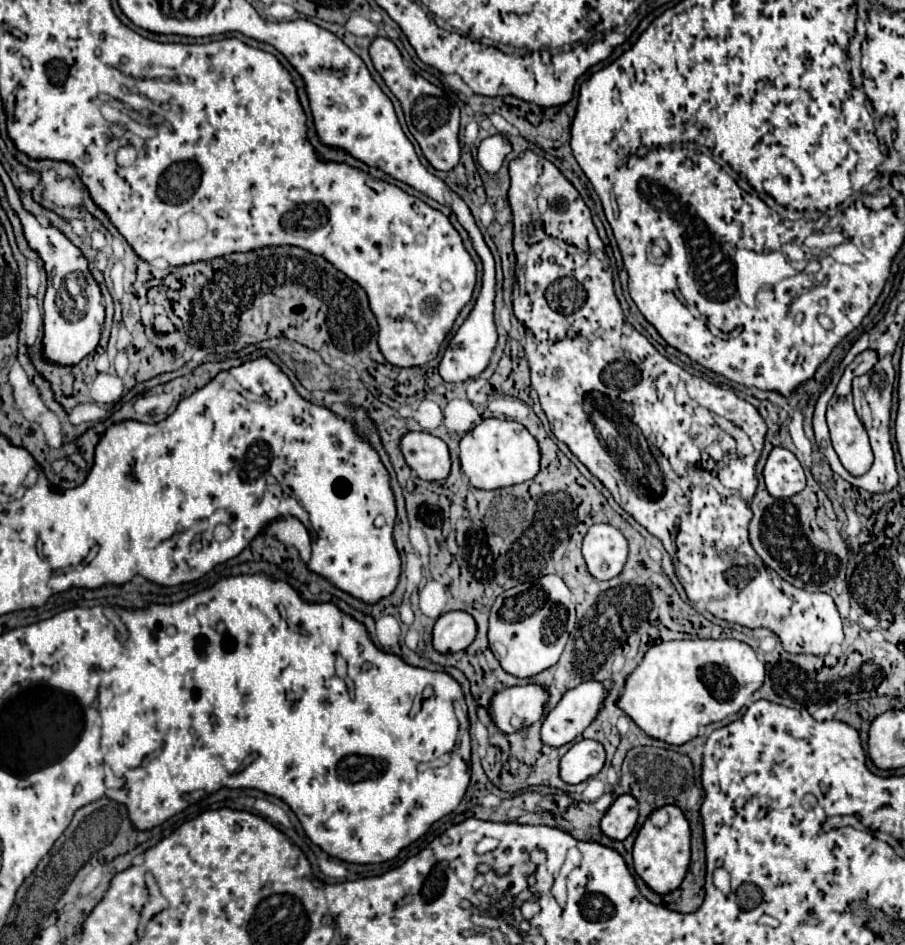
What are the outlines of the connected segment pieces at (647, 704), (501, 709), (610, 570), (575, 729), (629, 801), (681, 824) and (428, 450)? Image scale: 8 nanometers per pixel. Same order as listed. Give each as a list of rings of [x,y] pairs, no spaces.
[[[680,640],[662,642],[652,646],[640,666],[628,676],[626,688],[618,700],[618,706],[642,728],[650,738],[658,738],[668,744],[686,744],[698,734],[700,726],[724,720],[730,714],[740,712],[748,704],[750,696],[764,682],[764,662],[756,652],[740,640]]]
[[[540,684],[512,686],[492,698],[490,716],[502,732],[510,734],[538,722],[546,702],[548,690]]]
[[[594,524],[584,536],[582,554],[588,572],[594,578],[610,580],[618,576],[626,564],[628,542],[618,528],[610,524]]]
[[[590,680],[568,690],[546,716],[542,724],[542,742],[556,748],[572,742],[598,716],[606,696],[608,690],[604,682],[598,680]]]
[[[622,794],[614,800],[614,804],[608,808],[608,812],[602,818],[602,832],[608,838],[624,840],[630,836],[638,820],[638,804],[636,798],[630,794]]]
[[[664,806],[664,810],[670,814],[670,820],[664,828],[652,826],[650,820],[646,820],[636,836],[634,842],[634,868],[636,874],[658,894],[668,894],[676,890],[688,870],[690,864],[690,826],[684,816],[684,812],[678,806]]]
[[[408,432],[400,442],[406,464],[422,480],[444,480],[450,474],[450,450],[444,440],[428,432]]]

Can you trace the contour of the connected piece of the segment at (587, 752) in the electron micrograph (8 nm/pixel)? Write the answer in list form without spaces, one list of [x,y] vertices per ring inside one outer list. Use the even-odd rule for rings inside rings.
[[[580,740],[576,742],[560,762],[560,776],[568,784],[580,784],[592,776],[596,776],[606,760],[604,746],[596,740]]]

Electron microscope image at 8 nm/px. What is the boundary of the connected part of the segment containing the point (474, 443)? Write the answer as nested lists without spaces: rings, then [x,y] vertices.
[[[486,418],[460,440],[460,466],[474,488],[504,488],[532,480],[540,472],[540,446],[520,422]]]

